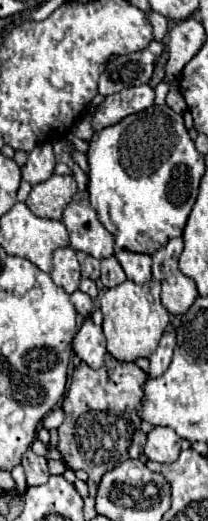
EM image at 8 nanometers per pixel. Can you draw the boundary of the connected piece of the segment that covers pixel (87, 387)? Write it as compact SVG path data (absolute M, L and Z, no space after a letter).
M106 354L100 370L82 364L82 368L76 368L72 374L70 388L62 402L66 418L58 428L60 440L56 446L72 470L84 470L88 474L92 498L96 496L96 488L104 472L112 470L124 460L138 458L144 450L146 434L140 430L138 410L142 406L142 386L146 380L146 372L142 372L134 362L122 364L110 354Z

